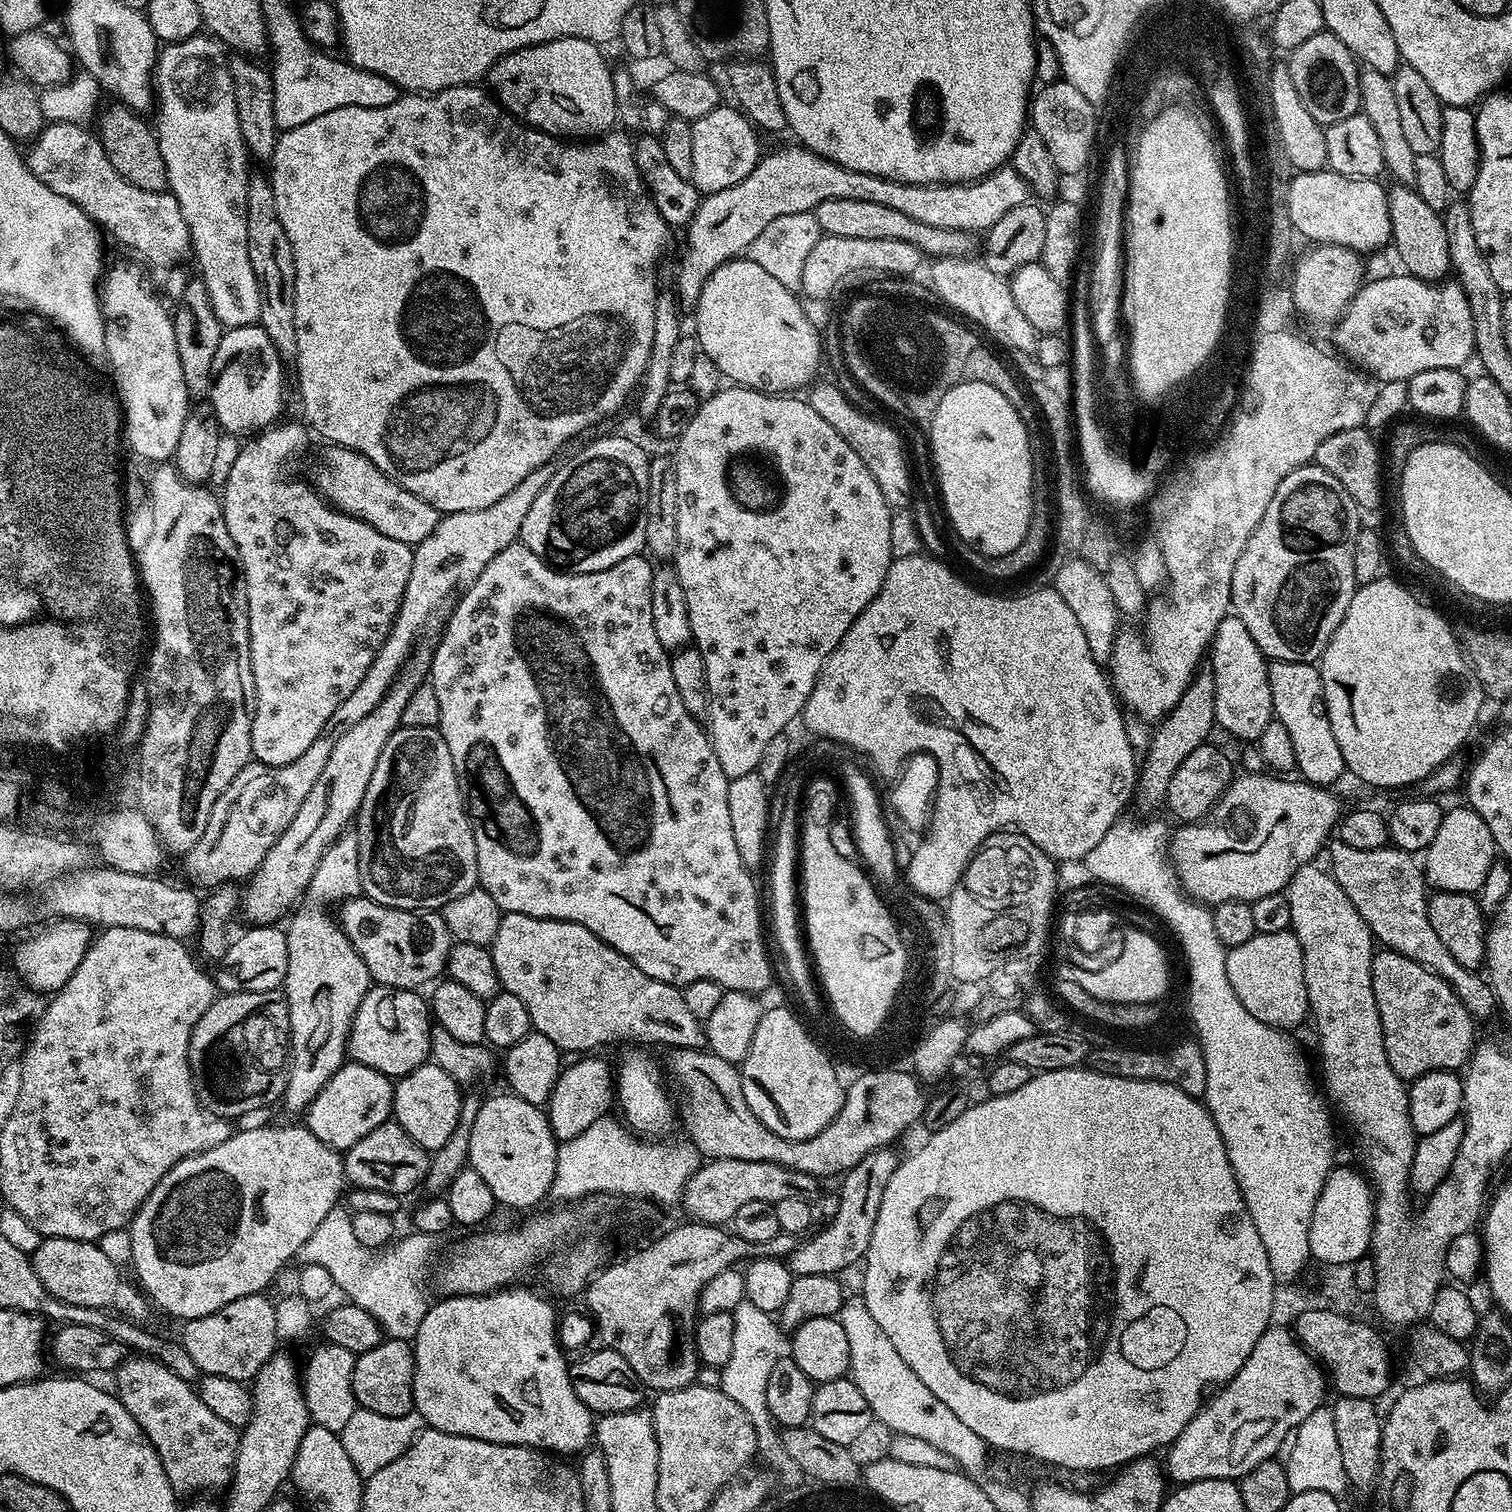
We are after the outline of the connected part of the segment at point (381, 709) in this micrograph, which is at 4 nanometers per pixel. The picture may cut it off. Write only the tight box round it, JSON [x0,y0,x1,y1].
[239,647,432,925]

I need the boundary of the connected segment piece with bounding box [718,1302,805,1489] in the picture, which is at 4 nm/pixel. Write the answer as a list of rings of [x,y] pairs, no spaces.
[[[742,1303],[736,1308],[735,1312],[732,1313],[732,1317],[734,1318],[734,1351],[730,1354],[730,1362],[726,1362],[723,1368],[719,1369],[718,1376],[720,1376],[720,1381],[718,1381],[718,1387],[720,1391],[726,1394],[726,1398],[730,1398],[730,1402],[738,1402],[738,1406],[742,1406],[742,1410],[746,1414],[746,1418],[750,1418],[750,1422],[756,1428],[756,1450],[757,1453],[762,1457],[764,1456],[764,1460],[769,1464],[767,1467],[769,1469],[776,1468],[775,1475],[778,1477],[780,1475],[780,1480],[784,1483],[783,1487],[785,1489],[799,1488],[801,1487],[802,1481],[805,1479],[804,1471],[800,1469],[798,1466],[798,1462],[794,1462],[794,1458],[790,1458],[790,1454],[786,1454],[786,1450],[782,1446],[782,1442],[780,1441],[780,1433],[781,1429],[777,1427],[772,1419],[772,1415],[770,1414],[770,1410],[766,1406],[766,1382],[770,1378],[770,1373],[774,1370],[774,1365],[777,1364],[780,1360],[785,1359],[786,1356],[786,1332],[785,1329],[781,1328],[777,1317],[773,1315],[773,1313],[767,1312],[766,1310],[758,1310],[758,1306],[754,1306],[750,1303]]]

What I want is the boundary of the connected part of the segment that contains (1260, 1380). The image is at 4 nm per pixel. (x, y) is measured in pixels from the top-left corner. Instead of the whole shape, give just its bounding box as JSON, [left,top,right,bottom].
[1166,1327,1325,1485]

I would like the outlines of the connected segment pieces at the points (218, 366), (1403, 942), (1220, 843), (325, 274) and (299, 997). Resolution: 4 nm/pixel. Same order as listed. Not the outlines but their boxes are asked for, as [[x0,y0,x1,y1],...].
[[210,323,284,438],[1326,838,1498,1022],[1170,774,1342,906],[270,84,674,514],[282,908,370,1113]]

